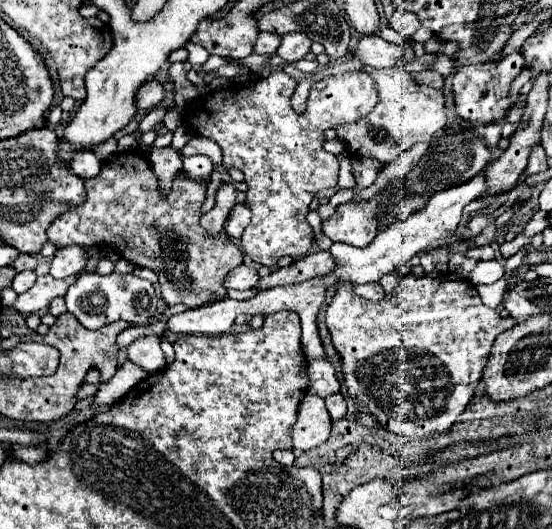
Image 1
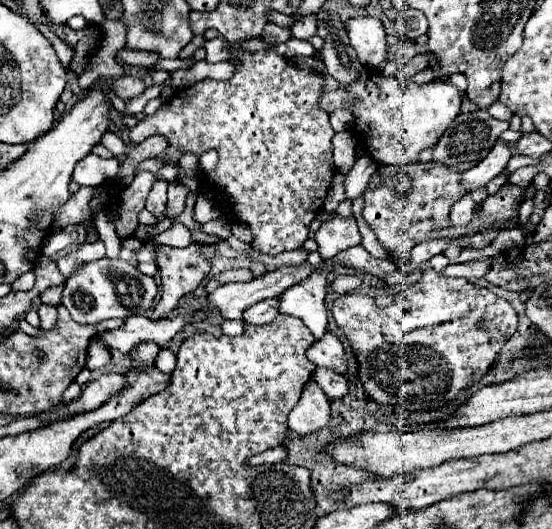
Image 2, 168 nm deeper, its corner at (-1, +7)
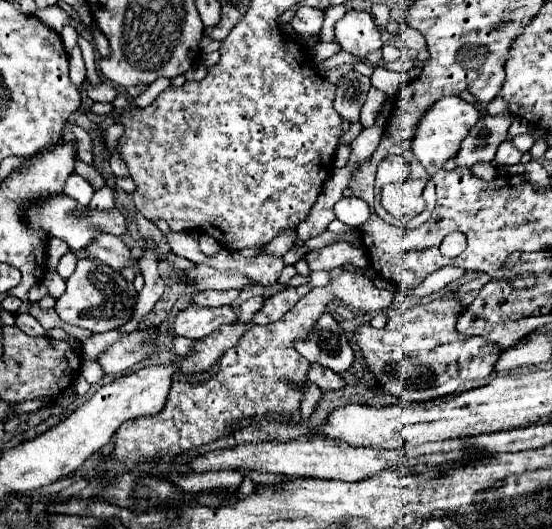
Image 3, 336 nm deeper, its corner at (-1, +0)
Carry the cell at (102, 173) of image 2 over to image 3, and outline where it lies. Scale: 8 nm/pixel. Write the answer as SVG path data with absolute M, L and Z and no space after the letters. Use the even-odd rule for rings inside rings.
M73 173L73 175L67 179L63 193L69 195L69 197L73 197L75 201L79 201L81 205L89 205L91 197L93 197L93 187L91 187L83 177L79 177L77 173Z

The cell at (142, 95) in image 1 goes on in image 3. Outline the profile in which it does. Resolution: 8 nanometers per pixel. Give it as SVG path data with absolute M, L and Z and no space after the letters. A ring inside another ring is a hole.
M99 83L99 85L87 85L85 87L87 95L91 101L103 101L103 103L111 103L115 97L117 97L117 89L113 85L105 85L105 83Z

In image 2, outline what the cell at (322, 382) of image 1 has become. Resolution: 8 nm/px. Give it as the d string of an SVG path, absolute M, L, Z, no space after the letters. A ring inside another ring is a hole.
M325 332L325 336L321 340L317 340L307 350L307 358L317 368L329 368L329 370L333 370L337 374L345 374L347 372L347 356L345 356L343 344L331 332Z

